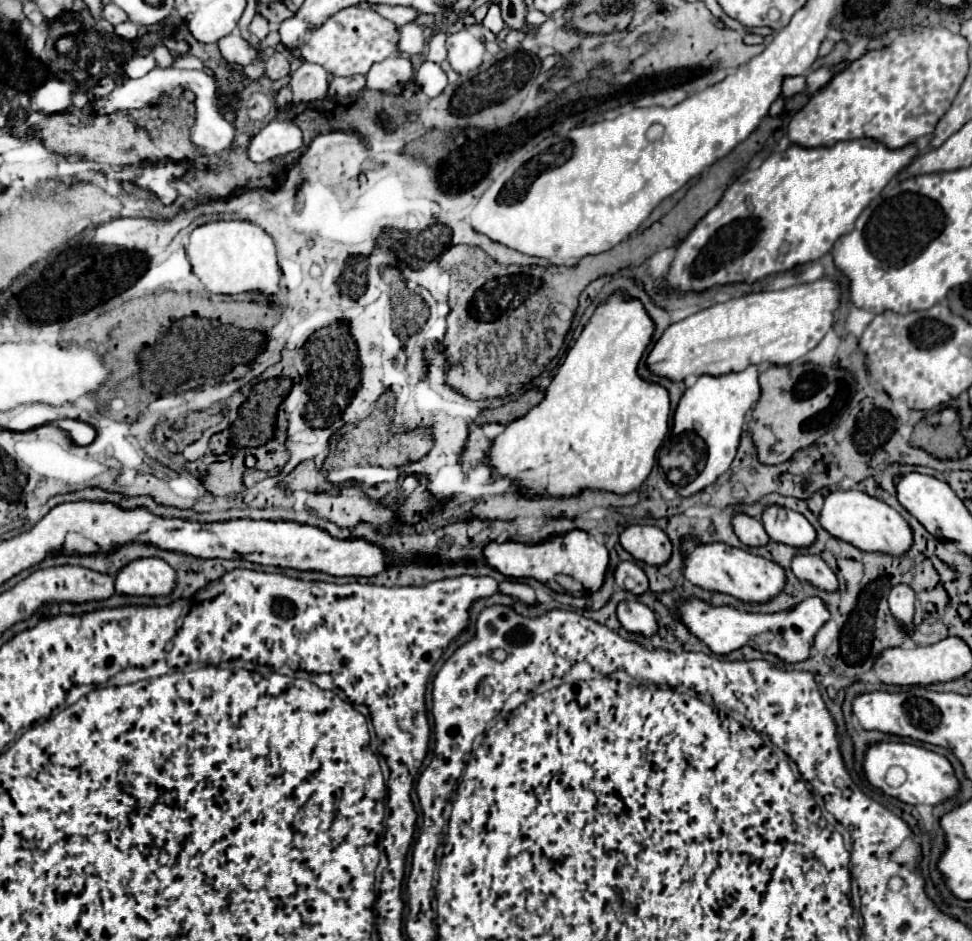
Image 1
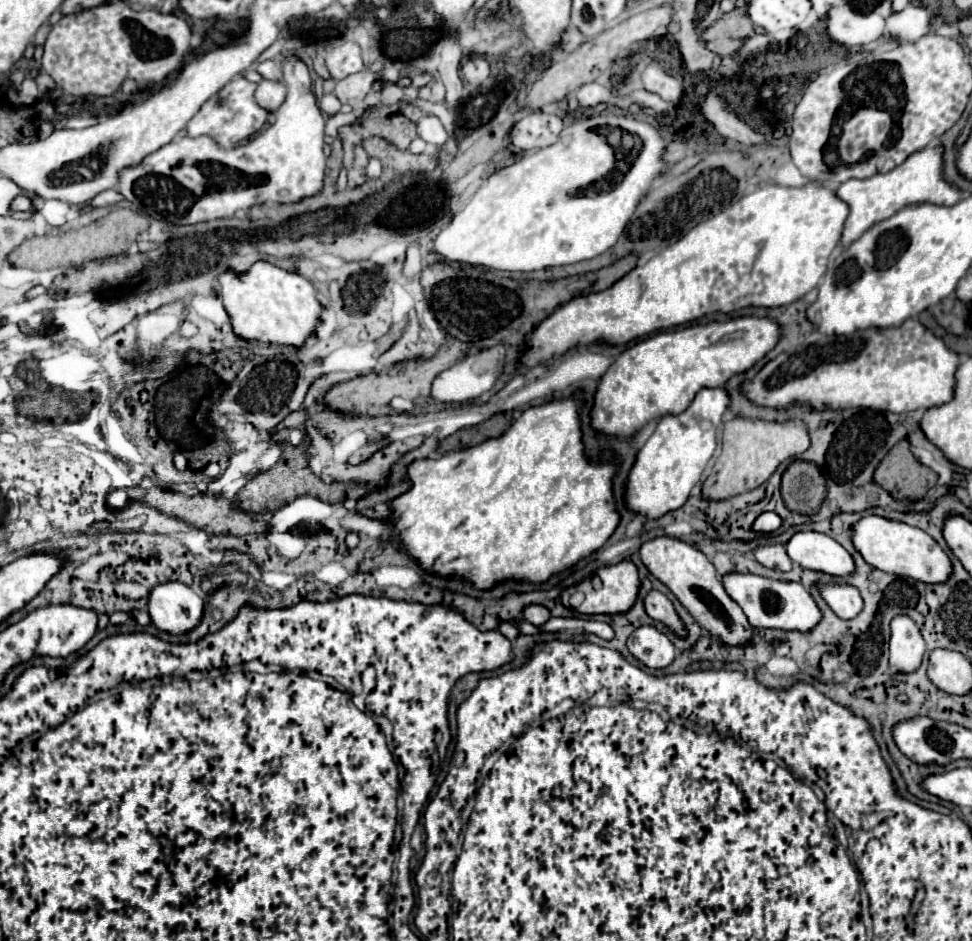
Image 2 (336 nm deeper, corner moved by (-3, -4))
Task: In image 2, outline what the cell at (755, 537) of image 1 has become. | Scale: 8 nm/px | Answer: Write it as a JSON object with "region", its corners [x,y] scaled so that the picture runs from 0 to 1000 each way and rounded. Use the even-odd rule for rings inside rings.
{"region":[[[790,579],[790,581],[780,581],[776,586],[778,596],[784,598],[790,605],[800,605],[800,607],[811,607],[811,600],[815,600],[809,583],[805,579]]]}

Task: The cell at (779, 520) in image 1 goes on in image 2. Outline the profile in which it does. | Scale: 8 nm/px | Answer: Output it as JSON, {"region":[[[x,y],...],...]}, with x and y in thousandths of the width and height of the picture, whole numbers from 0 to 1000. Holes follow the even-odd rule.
{"region":[[[825,564],[819,566],[811,581],[809,581],[813,594],[827,605],[846,607],[856,613],[868,613],[877,611],[881,607],[877,590],[862,579],[854,569],[840,566],[840,564]]]}

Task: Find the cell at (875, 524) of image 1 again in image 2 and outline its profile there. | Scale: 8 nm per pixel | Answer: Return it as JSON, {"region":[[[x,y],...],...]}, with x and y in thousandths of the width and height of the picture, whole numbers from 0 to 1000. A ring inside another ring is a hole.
{"region":[[[903,547],[887,549],[879,558],[879,581],[897,603],[920,609],[926,613],[936,613],[949,620],[973,620],[979,609],[979,598],[969,581],[949,562],[936,560],[926,554],[914,554]]]}

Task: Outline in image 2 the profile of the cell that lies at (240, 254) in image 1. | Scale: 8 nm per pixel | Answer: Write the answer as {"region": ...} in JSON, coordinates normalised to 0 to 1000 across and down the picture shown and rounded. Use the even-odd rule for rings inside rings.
{"region":[[[274,277],[261,279],[249,294],[230,290],[224,294],[224,301],[228,307],[230,326],[241,345],[241,354],[253,362],[300,367],[309,371],[313,362],[323,356],[329,343],[331,322],[325,318],[323,303],[317,296],[300,292]]]}

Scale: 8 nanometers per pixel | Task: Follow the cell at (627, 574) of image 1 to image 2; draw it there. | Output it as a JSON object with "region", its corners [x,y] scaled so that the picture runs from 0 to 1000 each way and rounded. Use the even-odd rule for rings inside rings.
{"region":[[[671,626],[671,628],[665,632],[665,637],[663,637],[663,645],[665,645],[665,651],[667,651],[671,658],[681,660],[695,677],[702,677],[702,679],[706,677],[706,666],[704,666],[702,658],[698,656],[693,643],[689,641],[689,637],[687,637],[683,630]]]}

